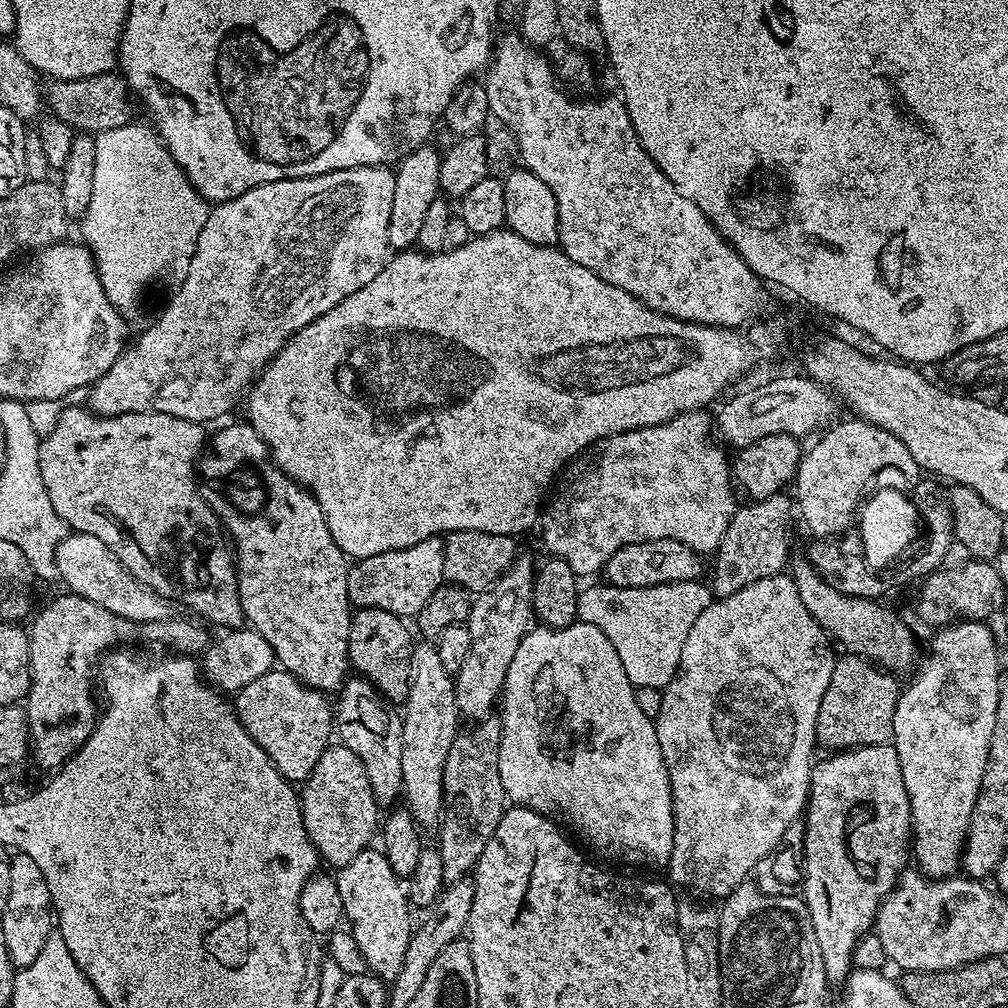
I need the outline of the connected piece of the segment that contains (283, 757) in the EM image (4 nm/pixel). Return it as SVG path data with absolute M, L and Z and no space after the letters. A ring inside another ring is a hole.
M283 670L266 672L235 693L234 711L250 738L254 738L258 746L262 746L273 766L293 782L308 779L314 766L318 764L318 758L330 747L334 736L334 708L329 697L323 692L317 692L315 688L304 687L297 676Z

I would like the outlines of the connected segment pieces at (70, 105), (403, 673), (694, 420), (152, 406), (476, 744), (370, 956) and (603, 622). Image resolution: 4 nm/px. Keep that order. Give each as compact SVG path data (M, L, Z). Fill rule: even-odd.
M104 72L101 76L60 78L48 92L51 115L84 134L103 134L127 127L131 123L131 89L124 78L116 72Z
M357 608L352 614L352 625L350 626L350 638L348 639L348 662L359 675L363 676L376 687L377 692L389 702L407 701L408 684L412 681L412 640L413 629L407 628L405 621L392 612L381 608Z
M697 410L694 412L680 412L674 418L670 418L661 424L646 426L645 428L635 428L629 432L619 432L613 436L607 436L591 444L585 452L580 453L575 460L568 463L567 468L560 473L554 484L552 496L552 513L541 515L538 521L538 533L544 539L544 548L549 557L556 557L567 562L578 578L592 576L603 569L605 562L622 546L630 542L646 542L647 540L657 540L658 538L674 538L686 546L690 546L694 551L701 554L715 553L717 546L722 542L726 534L726 526L730 526L730 520L734 518L738 509L736 502L736 492L732 489L732 480L734 484L734 468L730 463L730 456L723 452L718 445L712 441L712 432L714 436L713 417L707 416L707 411Z
M359 164L353 168L347 168L346 170L334 170L333 172L327 172L326 174L318 174L317 176L304 176L301 180L275 180L269 184L260 184L256 188L246 190L246 194L241 196L235 196L232 200L219 201L209 211L208 218L206 220L206 226L202 228L202 234L198 236L198 246L192 256L187 257L186 265L188 264L188 273L184 276L184 281L180 284L180 289L173 294L168 300L168 305L160 312L160 317L137 338L136 341L129 343L121 352L119 358L111 364L109 368L105 368L100 379L95 384L91 385L90 391L87 393L88 401L86 401L87 407L91 411L95 412L98 416L117 416L123 412L161 412L162 414L170 414L174 418L186 418L190 422L198 422L199 424L207 425L208 420L216 420L219 416L224 416L236 402L247 393L248 389L252 387L257 376L263 372L264 367L268 365L269 360L280 351L280 347L284 345L291 336L296 335L298 330L302 330L310 322L317 320L322 314L326 314L326 310L334 310L334 306L338 306L338 302L342 302L346 298L350 298L350 294L354 294L358 290L362 290L362 286L366 286L366 282L372 281L374 278L378 278L378 274L384 269L384 265L388 263L390 259L390 249L388 246L388 235L390 234L390 210L394 210L394 182L396 181L395 171L391 167L382 164Z
M496 714L473 723L469 732L461 731L446 754L444 767L444 811L440 817L440 856L438 875L441 881L461 880L475 869L490 834L498 830L506 811L502 774L498 774L498 750L502 738L501 717Z
M364 849L353 862L339 869L334 879L341 895L346 924L350 926L352 938L369 965L369 971L390 982L401 969L414 919L410 916L412 906L408 903L403 879L394 874L383 851L374 849Z
M683 580L682 582L674 582L673 584L659 584L658 586L650 586L649 588L616 588L613 584L607 582L599 582L593 588L586 587L579 593L577 598L577 614L585 624L593 624L598 626L606 634L606 638L610 638L610 642L614 646L614 650L618 650L618 658L622 658L622 670L626 670L626 678L630 678L630 682L637 688L658 688L665 689L668 683L676 677L676 671L680 665L682 658L682 646L686 646L686 634L690 634L690 626L694 626L694 618L698 618L698 614L702 614L702 610L706 610L706 606L713 603L714 597L712 589L707 583L700 580Z

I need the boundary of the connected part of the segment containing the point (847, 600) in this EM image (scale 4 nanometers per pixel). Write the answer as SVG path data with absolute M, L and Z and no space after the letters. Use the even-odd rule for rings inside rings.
M804 554L791 557L790 575L792 581L798 586L798 594L802 594L802 606L810 610L814 622L818 622L818 626L822 626L839 647L840 644L844 647L845 653L859 653L864 659L880 665L881 668L893 674L904 672L908 667L911 669L917 663L916 640L912 637L911 630L890 609L884 608L880 612L882 604L879 599L850 597L840 593L817 574L814 566L808 561L807 555ZM875 636L880 644L872 645L872 639Z

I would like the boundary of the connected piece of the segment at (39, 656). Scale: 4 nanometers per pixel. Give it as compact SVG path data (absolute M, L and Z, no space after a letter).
M63 595L54 597L40 613L37 611L31 617L32 628L28 632L28 668L32 672L32 681L23 710L28 716L31 759L36 759L37 766L47 770L62 767L96 729L98 707L96 696L92 693L92 676L94 680L94 673L105 653L115 649L119 640L128 640L138 632L137 625L131 620L123 620L110 610L98 606L98 602L90 602L81 596Z

